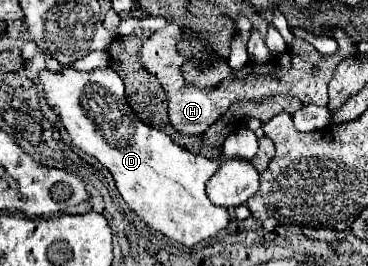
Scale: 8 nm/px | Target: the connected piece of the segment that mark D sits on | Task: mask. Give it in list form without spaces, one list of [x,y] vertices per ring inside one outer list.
[[[65,67],[61,73],[51,73],[43,71],[39,75],[47,103],[53,107],[53,111],[59,115],[61,123],[65,125],[71,141],[85,151],[87,155],[93,155],[99,163],[103,163],[111,175],[115,177],[115,185],[125,199],[125,203],[155,231],[163,233],[171,241],[177,241],[181,245],[193,247],[209,237],[215,237],[221,229],[229,225],[229,213],[223,207],[217,207],[209,201],[205,195],[205,183],[209,177],[217,171],[219,159],[205,159],[201,155],[189,153],[187,149],[179,147],[177,143],[171,141],[169,135],[165,135],[159,129],[143,125],[133,109],[125,101],[123,93],[123,83],[121,77],[111,69],[93,69],[93,71],[75,71],[73,67]]]

